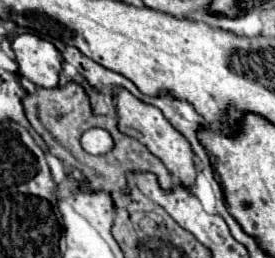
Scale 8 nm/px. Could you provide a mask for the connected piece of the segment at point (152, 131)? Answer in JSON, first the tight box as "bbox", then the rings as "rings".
{"bbox":[115,89,197,189],"rings":[[[121,89],[117,93],[115,109],[117,109],[117,117],[119,117],[119,129],[125,135],[139,139],[155,157],[161,159],[161,163],[169,169],[171,175],[175,175],[181,181],[181,185],[185,189],[191,189],[195,185],[195,177],[197,177],[197,171],[193,165],[193,149],[191,149],[189,141],[163,117],[163,113],[157,107],[139,101],[127,89]]]}

